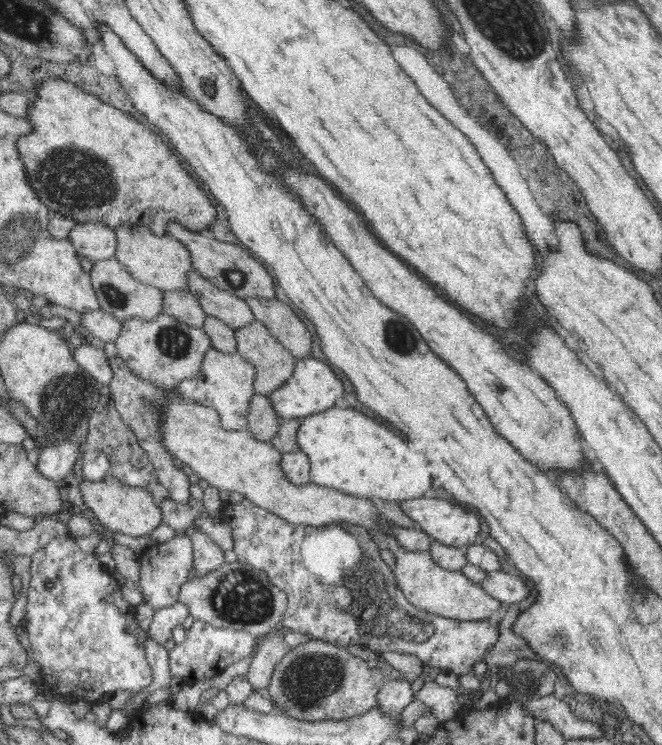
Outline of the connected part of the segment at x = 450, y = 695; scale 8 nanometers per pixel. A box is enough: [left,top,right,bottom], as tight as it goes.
[415,681,464,720]

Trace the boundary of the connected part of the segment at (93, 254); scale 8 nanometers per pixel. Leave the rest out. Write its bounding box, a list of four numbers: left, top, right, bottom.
[67,223,117,259]

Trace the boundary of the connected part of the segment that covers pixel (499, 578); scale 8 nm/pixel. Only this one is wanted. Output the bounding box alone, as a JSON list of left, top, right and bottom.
[481,572,530,604]

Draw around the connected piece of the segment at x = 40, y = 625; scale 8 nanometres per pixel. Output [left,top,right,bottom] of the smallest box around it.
[23,535,152,702]

